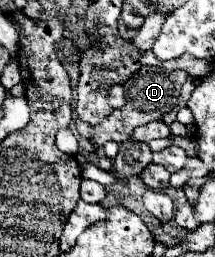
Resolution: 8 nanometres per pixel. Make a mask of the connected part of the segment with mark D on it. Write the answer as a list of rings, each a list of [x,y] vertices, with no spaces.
[[[142,66],[142,70],[138,70],[126,84],[124,84],[124,92],[126,92],[126,106],[122,110],[114,110],[108,118],[104,118],[98,126],[87,126],[86,122],[76,118],[76,128],[82,138],[104,146],[108,140],[114,142],[126,142],[134,128],[148,124],[152,120],[162,120],[162,116],[166,112],[170,112],[176,106],[176,100],[180,96],[180,88],[184,84],[184,80],[188,78],[186,72],[182,70],[166,70],[160,66]]]

